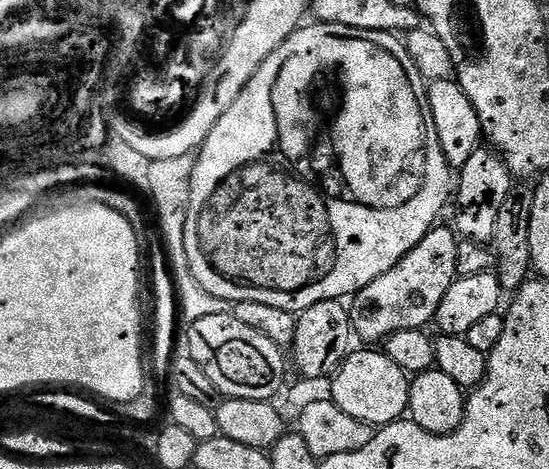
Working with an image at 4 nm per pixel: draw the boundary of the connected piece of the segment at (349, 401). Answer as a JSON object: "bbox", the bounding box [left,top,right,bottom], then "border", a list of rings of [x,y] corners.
{"bbox":[330,350,410,429],"border":[[[353,350],[340,364],[331,380],[330,398],[340,406],[342,413],[350,413],[350,417],[379,429],[397,422],[407,412],[410,376],[408,372],[398,369],[398,365],[394,365],[383,350],[364,350],[368,351]]]}

